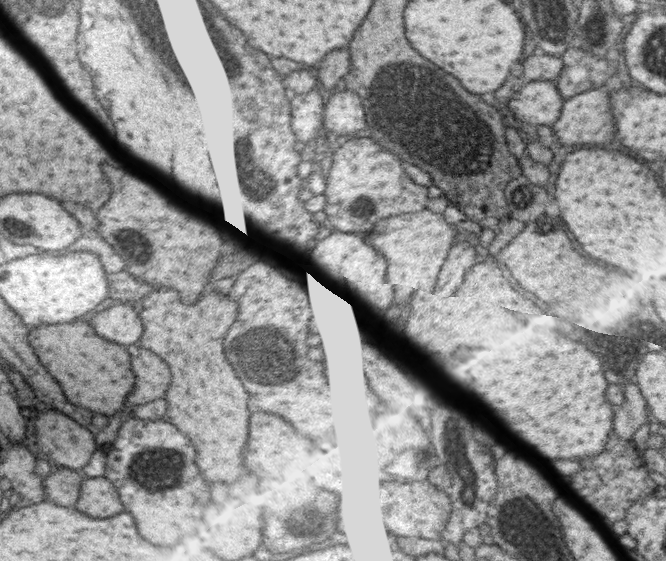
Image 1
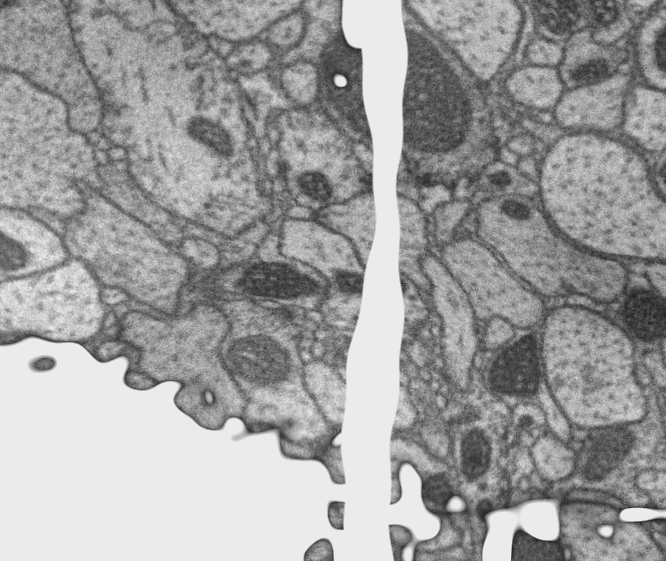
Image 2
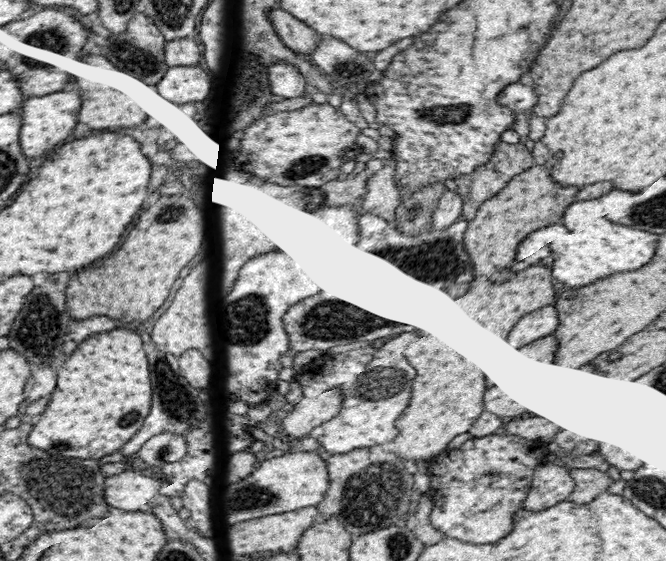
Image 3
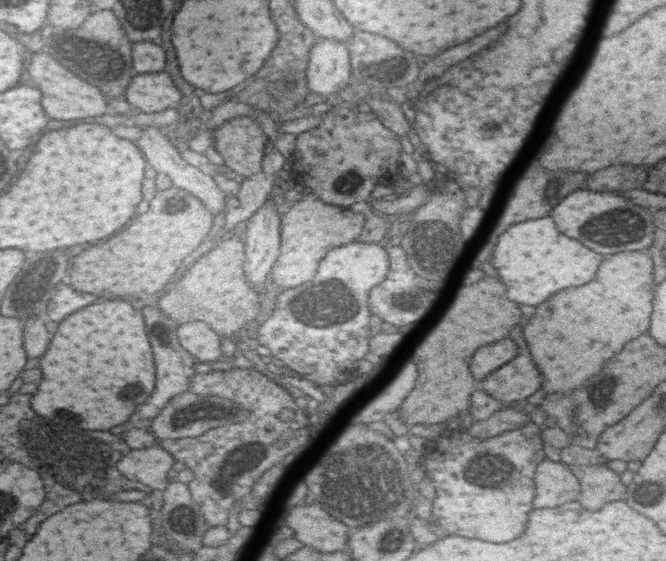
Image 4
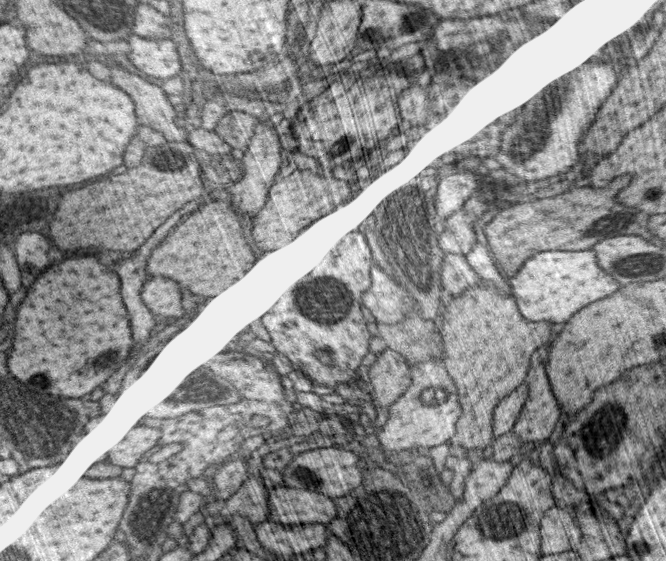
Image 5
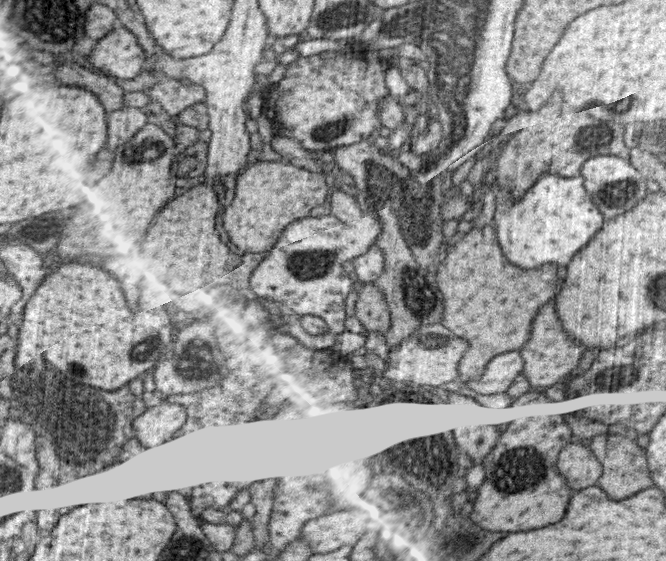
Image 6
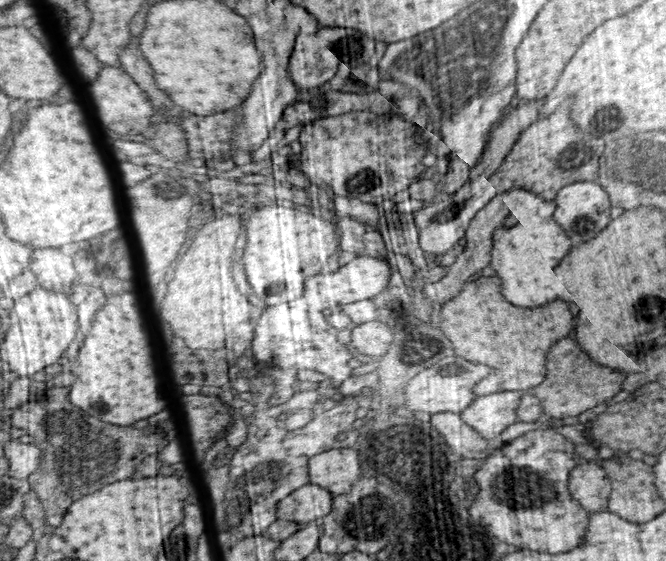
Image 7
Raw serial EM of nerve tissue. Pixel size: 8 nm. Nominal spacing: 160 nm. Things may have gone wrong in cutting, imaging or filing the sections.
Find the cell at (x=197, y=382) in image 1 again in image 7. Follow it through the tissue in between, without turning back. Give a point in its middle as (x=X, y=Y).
(x=487, y=330)

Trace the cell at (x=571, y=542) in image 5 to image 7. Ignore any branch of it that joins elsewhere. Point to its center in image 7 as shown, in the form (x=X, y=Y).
(x=589, y=485)

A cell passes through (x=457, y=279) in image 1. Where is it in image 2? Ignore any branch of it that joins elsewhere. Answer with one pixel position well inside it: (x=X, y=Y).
(x=448, y=218)

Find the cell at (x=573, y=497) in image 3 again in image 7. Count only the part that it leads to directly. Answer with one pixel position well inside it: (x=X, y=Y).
(x=633, y=496)

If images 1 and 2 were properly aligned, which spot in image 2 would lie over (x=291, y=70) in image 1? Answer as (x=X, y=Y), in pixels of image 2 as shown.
(x=232, y=50)

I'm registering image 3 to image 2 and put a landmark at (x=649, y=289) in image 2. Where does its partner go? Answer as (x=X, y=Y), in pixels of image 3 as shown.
(x=39, y=315)

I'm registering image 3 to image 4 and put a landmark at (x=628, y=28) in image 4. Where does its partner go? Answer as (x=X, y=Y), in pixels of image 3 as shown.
(x=647, y=33)

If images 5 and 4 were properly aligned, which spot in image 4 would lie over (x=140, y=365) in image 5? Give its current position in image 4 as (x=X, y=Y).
(x=172, y=398)

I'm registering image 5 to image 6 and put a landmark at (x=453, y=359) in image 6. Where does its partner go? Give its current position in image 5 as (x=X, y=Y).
(x=460, y=412)

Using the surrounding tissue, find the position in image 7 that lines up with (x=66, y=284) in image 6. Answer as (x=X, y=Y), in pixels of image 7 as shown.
(x=126, y=320)

